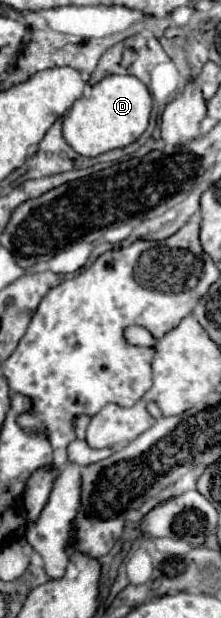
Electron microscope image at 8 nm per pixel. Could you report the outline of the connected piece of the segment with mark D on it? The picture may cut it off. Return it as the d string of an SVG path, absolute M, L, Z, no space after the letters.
M129 75L105 77L91 87L89 97L77 99L71 109L63 115L63 139L85 157L97 157L111 149L131 145L149 125L151 95L147 87Z

